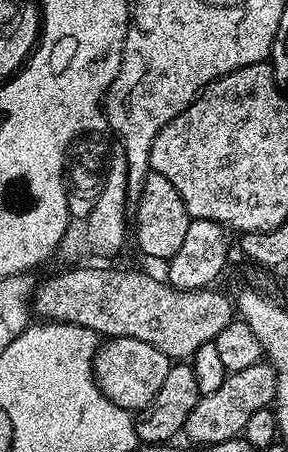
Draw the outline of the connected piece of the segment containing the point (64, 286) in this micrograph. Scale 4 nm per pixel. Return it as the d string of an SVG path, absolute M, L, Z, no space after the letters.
M74 265L71 271L62 271L59 275L54 275L51 279L46 279L37 284L34 288L32 296L32 311L39 320L53 321L56 323L71 323L74 327L87 327L92 329L99 337L113 337L116 339L135 339L136 341L144 341L148 345L152 345L156 349L160 349L160 353L167 355L172 361L189 360L196 353L196 349L204 343L212 343L214 338L220 333L220 329L224 329L228 324L235 322L236 310L229 294L225 295L222 291L214 291L216 289L203 289L197 291L181 291L161 279L158 280L154 275L145 275L142 271L117 271L114 267L82 267L86 265Z

